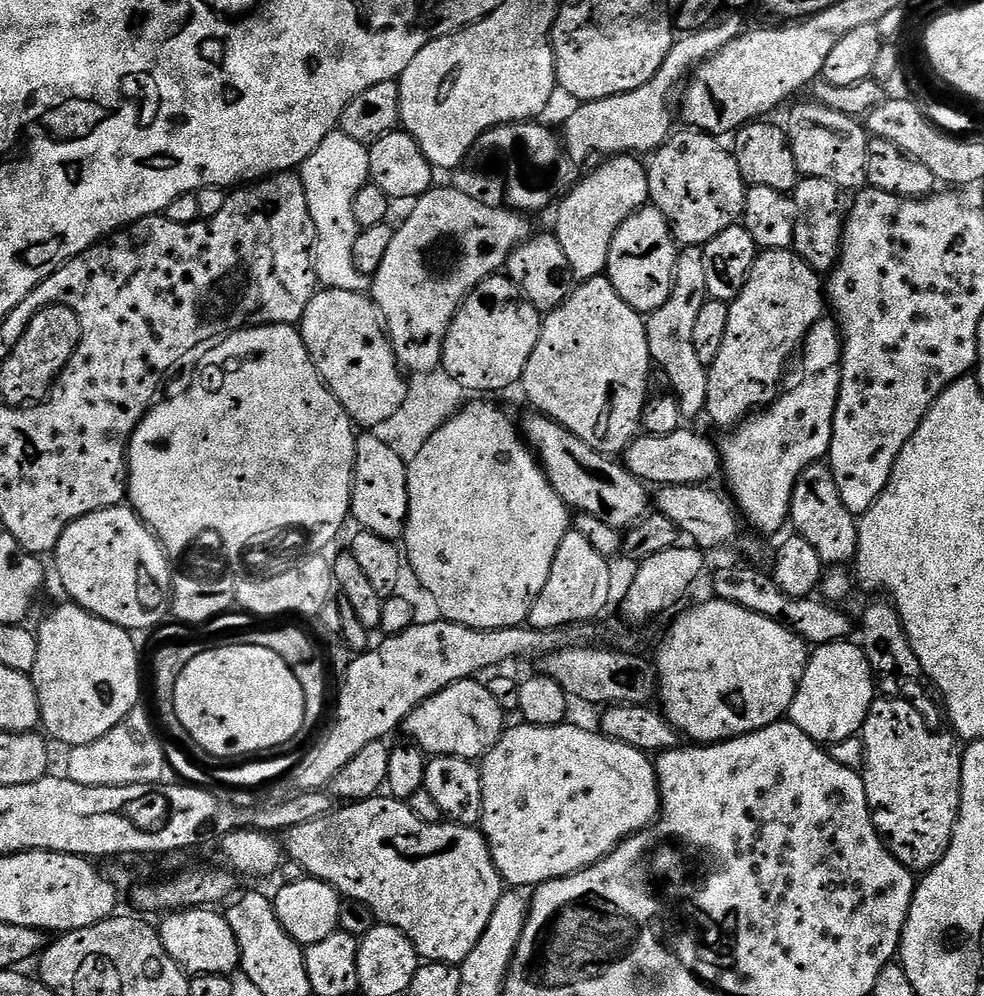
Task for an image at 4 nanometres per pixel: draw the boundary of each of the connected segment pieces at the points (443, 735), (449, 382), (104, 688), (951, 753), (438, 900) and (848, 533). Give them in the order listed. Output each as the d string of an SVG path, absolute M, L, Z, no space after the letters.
M476 678L459 680L429 700L423 700L404 721L407 739L421 752L432 756L461 756L464 760L479 761L500 740L506 727L506 714L494 702L487 683Z
M436 369L428 372L415 372L408 380L407 394L398 410L380 422L374 429L377 438L385 442L390 450L404 463L412 463L418 458L422 446L434 433L458 412L467 399L468 392L460 382L451 378L443 370Z
M63 602L44 621L36 632L38 662L30 673L40 703L40 723L53 741L76 748L102 738L114 730L140 700L140 656L136 653L133 633L126 628L106 622L71 602Z
M883 698L872 701L862 729L864 742L862 775L866 786L866 798L872 811L872 821L880 833L880 839L888 845L894 858L898 858L898 862L902 862L916 874L927 872L946 854L960 813L962 752L959 747L956 749L957 737L945 732L931 732L923 714L910 701L883 700Z
M387 794L345 803L324 816L294 826L283 833L282 848L287 859L289 856L304 871L301 873L326 882L341 897L366 902L379 923L402 930L416 947L417 956L437 964L464 963L470 950L478 944L482 930L486 930L498 898L506 890L479 827L455 822L422 822L407 802L394 800Z
M817 462L806 466L800 477L796 479L790 510L790 524L795 535L806 538L814 550L818 550L818 558L828 566L844 566L856 559L856 526L857 517L842 502L838 494L838 482L834 482L834 474L827 463Z

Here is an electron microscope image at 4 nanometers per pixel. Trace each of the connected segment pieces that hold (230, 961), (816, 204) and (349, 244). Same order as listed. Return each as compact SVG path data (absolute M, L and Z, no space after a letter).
M208 906L172 910L167 913L158 931L170 958L178 962L189 974L222 974L235 973L240 967L240 947L234 938L234 930L230 930L227 915L220 916Z
M805 176L796 183L790 195L796 207L792 248L813 270L826 274L840 257L840 239L846 219L846 200L840 197L842 189L834 186L834 182L826 182L826 178Z
M339 130L329 132L328 137L304 159L298 169L316 231L312 261L316 267L316 279L324 288L363 293L369 291L369 277L363 276L358 266L354 266L354 238L358 238L361 229L358 222L354 222L354 198L358 190L369 183L369 170L368 148Z

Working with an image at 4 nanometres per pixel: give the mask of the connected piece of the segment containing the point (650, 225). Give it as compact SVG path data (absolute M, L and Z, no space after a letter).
M655 206L639 208L614 234L610 242L608 281L635 312L647 314L658 310L670 298L678 245L672 235L672 226Z

